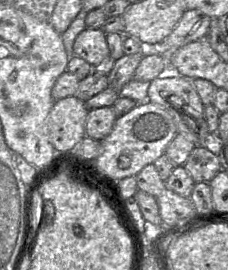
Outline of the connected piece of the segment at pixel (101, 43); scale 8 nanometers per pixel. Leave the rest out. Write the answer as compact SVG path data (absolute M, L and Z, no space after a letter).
M84 29L74 41L73 52L92 66L98 65L110 55L106 33L102 29Z

